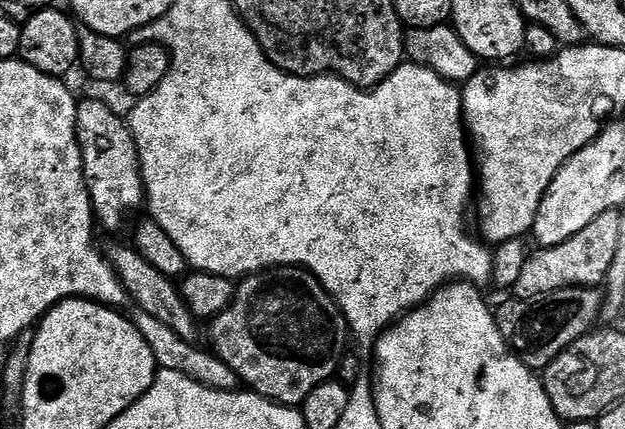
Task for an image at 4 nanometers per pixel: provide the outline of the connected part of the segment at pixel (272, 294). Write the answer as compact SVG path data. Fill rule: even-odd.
M284 267L274 271L268 271L262 275L252 275L238 286L235 302L219 317L214 318L210 322L211 329L215 332L215 341L219 344L217 348L218 356L222 357L226 365L230 365L231 370L239 376L240 382L248 390L260 393L262 397L269 398L270 401L276 401L278 405L289 405L292 407L302 406L303 400L309 395L309 391L313 391L321 383L332 380L336 376L339 364L344 354L348 352L347 341L349 342L349 330L347 321L343 318L343 313L339 310L339 306L331 296L324 291L321 283L312 273L298 267Z

